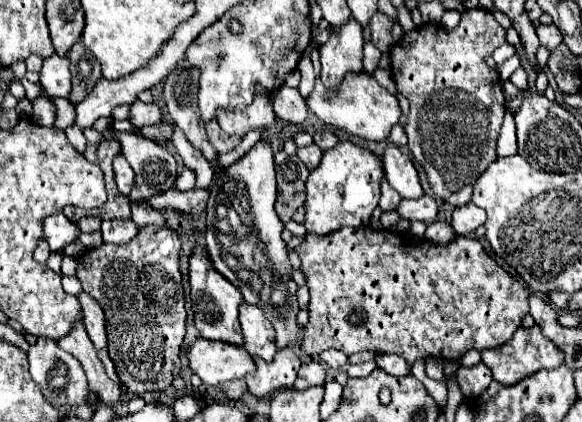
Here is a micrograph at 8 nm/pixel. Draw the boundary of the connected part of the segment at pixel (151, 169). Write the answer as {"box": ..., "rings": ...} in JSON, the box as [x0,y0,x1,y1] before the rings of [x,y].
{"box":[115,133,177,201],"rings":[[[115,133],[125,159],[129,159],[135,171],[135,185],[129,193],[129,201],[149,199],[161,195],[173,187],[177,177],[175,157],[151,139],[137,137],[133,133]]]}

